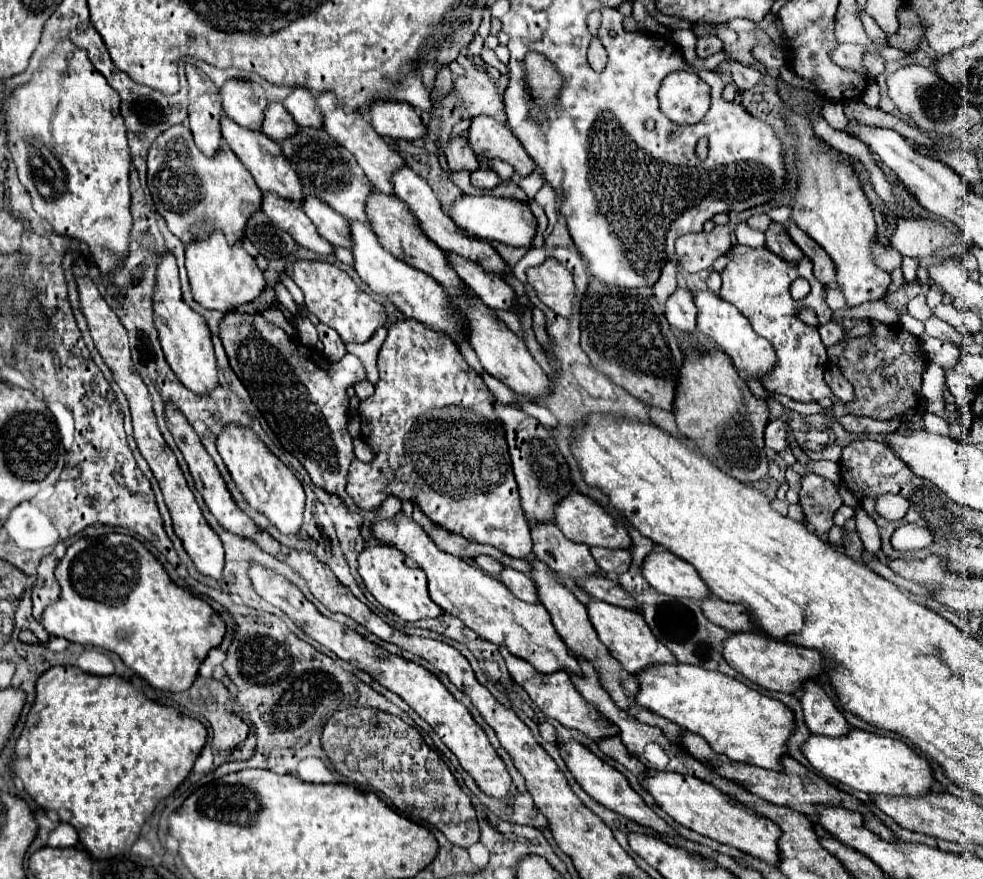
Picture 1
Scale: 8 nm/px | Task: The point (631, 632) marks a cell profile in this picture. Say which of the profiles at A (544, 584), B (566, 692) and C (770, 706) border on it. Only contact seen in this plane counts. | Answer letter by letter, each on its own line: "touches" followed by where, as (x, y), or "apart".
A: touches (605, 645)
B: apart
C: touches (655, 663)

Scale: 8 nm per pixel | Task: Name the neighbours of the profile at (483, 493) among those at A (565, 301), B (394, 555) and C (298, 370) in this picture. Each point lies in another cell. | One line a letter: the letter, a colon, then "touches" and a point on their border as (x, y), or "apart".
A: apart
B: apart
C: touches (345, 487)

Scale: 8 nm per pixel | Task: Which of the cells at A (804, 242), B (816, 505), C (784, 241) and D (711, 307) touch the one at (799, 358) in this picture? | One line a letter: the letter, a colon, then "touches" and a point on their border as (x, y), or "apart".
A: touches (813, 272)
B: apart
C: touches (781, 257)
D: touches (753, 331)

